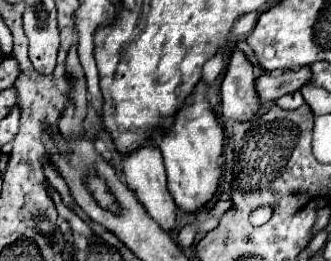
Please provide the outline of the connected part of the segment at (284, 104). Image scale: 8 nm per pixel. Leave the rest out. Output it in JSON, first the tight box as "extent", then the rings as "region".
{"extent":[275,92,303,110],"region":[[[293,92],[293,94],[281,96],[275,104],[279,108],[285,108],[285,110],[295,110],[295,108],[299,108],[303,104],[303,96],[301,96],[301,92]]]}

